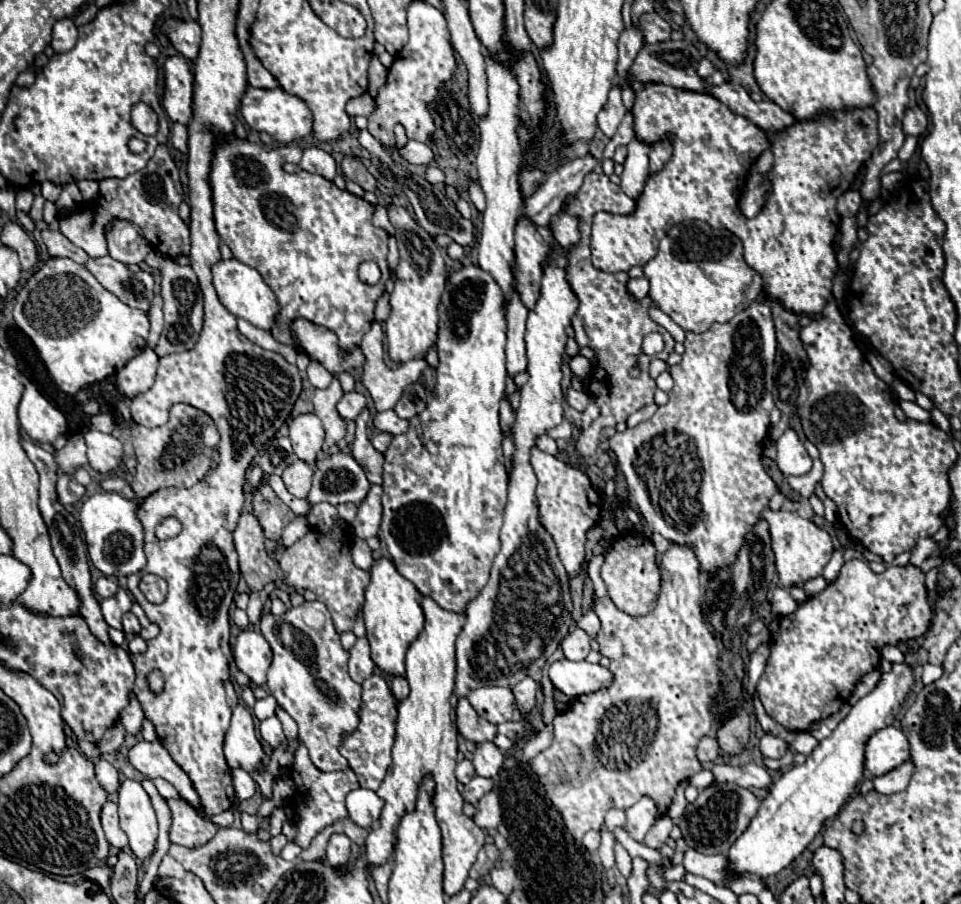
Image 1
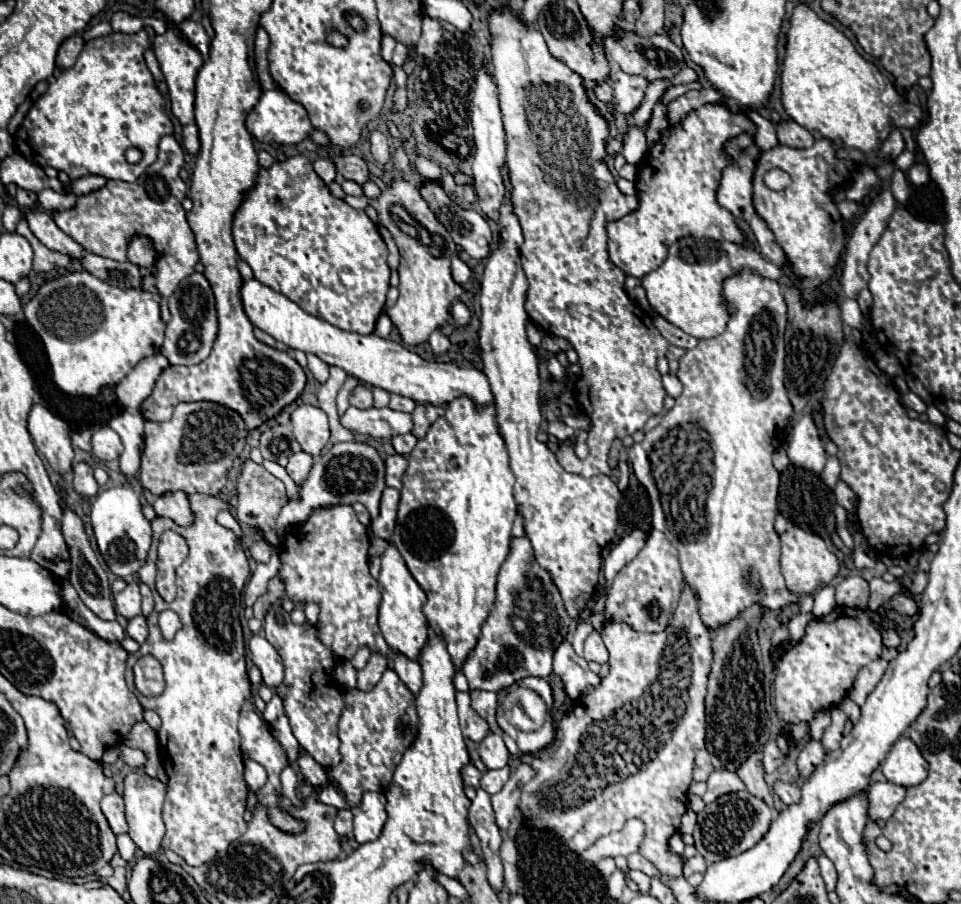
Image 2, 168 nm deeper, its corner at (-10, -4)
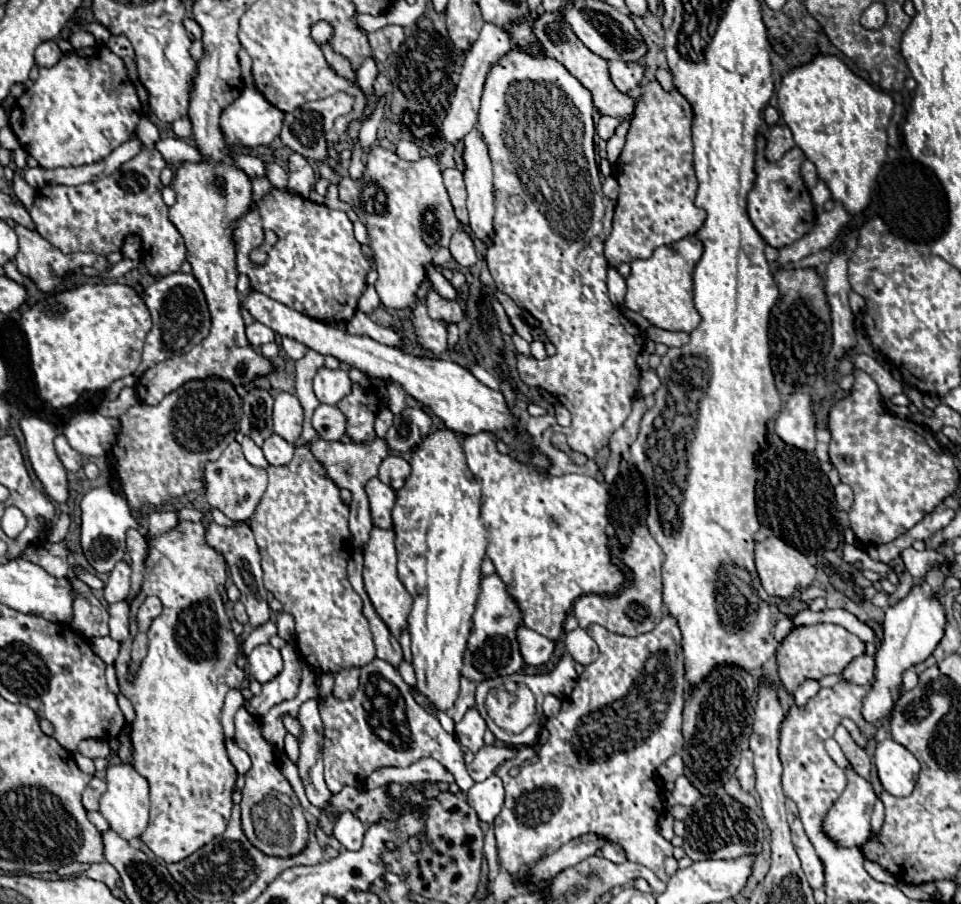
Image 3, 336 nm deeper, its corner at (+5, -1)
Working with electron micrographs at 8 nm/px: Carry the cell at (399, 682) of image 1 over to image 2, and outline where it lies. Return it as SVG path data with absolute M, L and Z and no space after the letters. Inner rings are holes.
M394 655L394 671L400 677L400 681L404 681L404 685L418 695L418 691L422 689L422 669L418 661L412 661L404 655Z

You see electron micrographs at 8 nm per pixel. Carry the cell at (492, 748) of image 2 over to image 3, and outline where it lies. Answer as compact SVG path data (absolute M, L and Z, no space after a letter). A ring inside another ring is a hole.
M471 706L467 710L467 714L463 716L461 722L455 724L455 736L459 738L461 746L469 748L471 752L477 752L485 742L483 742L483 734L485 734L487 726L485 720L481 718L481 714L477 712L475 706Z

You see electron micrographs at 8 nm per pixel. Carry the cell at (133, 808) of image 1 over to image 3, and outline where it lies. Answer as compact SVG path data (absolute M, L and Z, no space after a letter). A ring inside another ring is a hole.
M115 764L107 768L107 790L99 798L99 812L109 826L125 840L139 838L149 824L149 784L131 764Z

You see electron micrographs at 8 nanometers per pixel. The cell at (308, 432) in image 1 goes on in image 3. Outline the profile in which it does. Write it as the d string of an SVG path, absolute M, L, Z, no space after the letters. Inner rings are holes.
M279 392L275 396L273 406L273 430L287 442L295 444L301 436L301 424L303 424L303 410L295 394Z

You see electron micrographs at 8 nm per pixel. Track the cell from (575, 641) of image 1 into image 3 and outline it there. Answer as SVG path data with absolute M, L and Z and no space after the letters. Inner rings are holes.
M583 628L569 632L565 636L565 646L567 646L567 652L573 656L573 660L583 664L583 666L591 664L599 654L597 644L593 642L593 638Z

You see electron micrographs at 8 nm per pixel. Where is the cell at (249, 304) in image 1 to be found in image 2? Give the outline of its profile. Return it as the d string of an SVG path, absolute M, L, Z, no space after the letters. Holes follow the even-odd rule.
M248 279L240 287L240 299L244 305L244 313L252 321L254 327L266 331L276 341L292 349L300 349L304 353L314 353L328 365L336 365L344 369L348 375L354 375L360 383L368 387L380 387L388 393L398 393L404 397L414 399L416 403L432 403L444 405L450 403L454 397L468 395L478 405L488 405L494 401L486 375L476 367L456 367L452 363L442 361L426 361L416 353L408 351L400 343L390 339L382 339L378 335L358 335L342 331L328 321L314 317L302 311L294 301L286 295L270 289L268 285L260 283L258 279Z

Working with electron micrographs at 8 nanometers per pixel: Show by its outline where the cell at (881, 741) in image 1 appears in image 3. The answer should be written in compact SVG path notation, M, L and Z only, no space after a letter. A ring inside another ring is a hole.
M891 738L877 744L875 766L883 788L899 798L913 792L921 770L917 758L905 746L897 744Z

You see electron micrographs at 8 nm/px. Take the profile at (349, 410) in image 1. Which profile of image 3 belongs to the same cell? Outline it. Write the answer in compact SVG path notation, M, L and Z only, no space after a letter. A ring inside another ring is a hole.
M321 366L313 378L313 390L319 402L323 404L337 404L343 396L351 392L351 380L347 376L347 370L331 370Z

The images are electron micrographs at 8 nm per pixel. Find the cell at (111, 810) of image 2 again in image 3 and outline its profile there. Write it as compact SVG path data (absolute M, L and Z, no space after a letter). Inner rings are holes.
M93 776L93 780L83 790L83 806L87 810L99 810L99 798L105 792L105 780Z

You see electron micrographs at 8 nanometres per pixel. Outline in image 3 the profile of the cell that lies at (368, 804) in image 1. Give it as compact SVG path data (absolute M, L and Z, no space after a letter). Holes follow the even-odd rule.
M345 812L341 814L341 818L337 820L335 824L335 830L333 830L333 836L347 848L347 850L359 850L361 844L363 844L363 836L365 836L365 826L351 814L351 812Z

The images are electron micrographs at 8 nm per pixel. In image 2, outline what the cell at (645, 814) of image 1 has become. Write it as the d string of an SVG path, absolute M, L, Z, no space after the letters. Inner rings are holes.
M634 817L624 825L622 831L598 839L590 849L582 853L582 859L594 865L600 857L618 857L618 855L626 857L638 851L642 841L644 841L644 821L640 821L640 817Z

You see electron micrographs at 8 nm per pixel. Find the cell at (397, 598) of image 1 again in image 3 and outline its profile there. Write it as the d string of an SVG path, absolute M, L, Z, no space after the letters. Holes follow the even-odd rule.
M373 526L371 530L371 538L369 544L365 546L365 566L363 566L363 580L365 580L365 590L379 614L379 618L389 626L393 636L399 636L401 630L407 628L407 614L409 614L409 606L413 604L413 598L409 598L409 592L405 590L405 586L401 584L399 576L397 576L397 550L395 550L395 538L393 538L393 530L381 530L377 526Z

